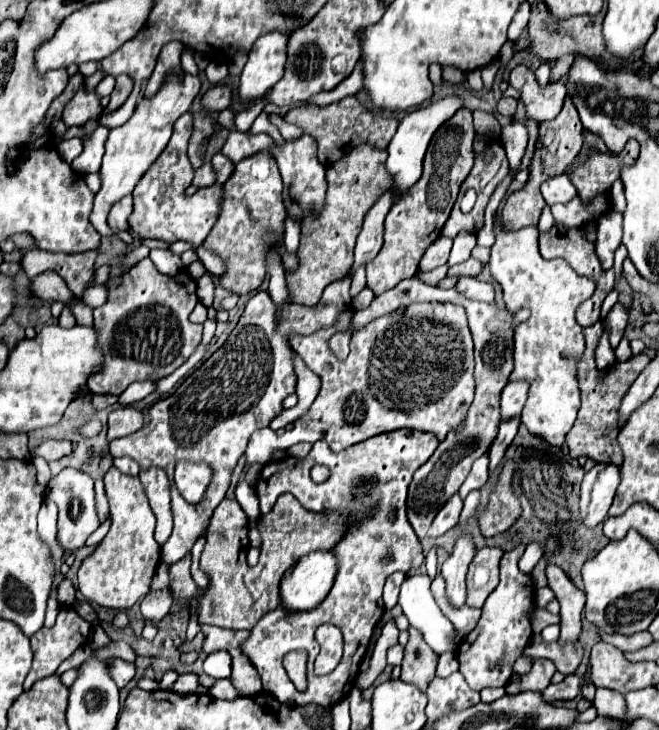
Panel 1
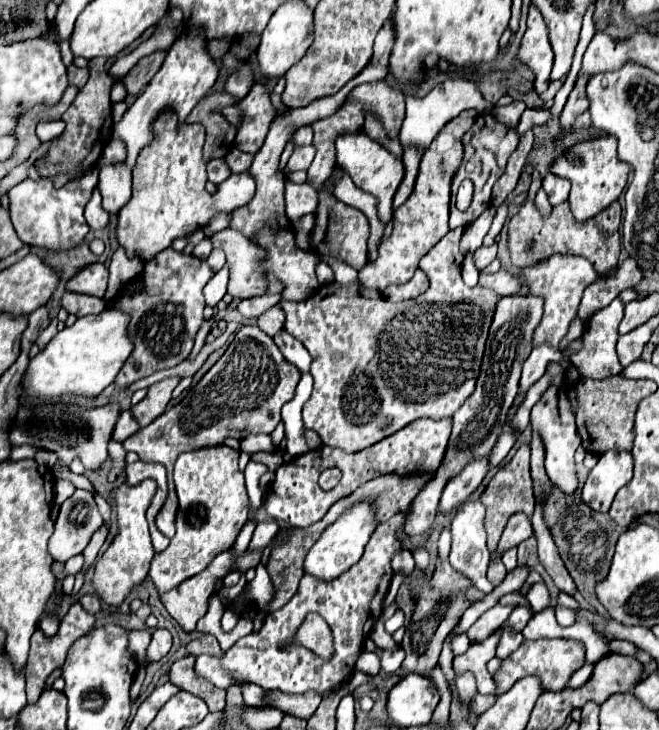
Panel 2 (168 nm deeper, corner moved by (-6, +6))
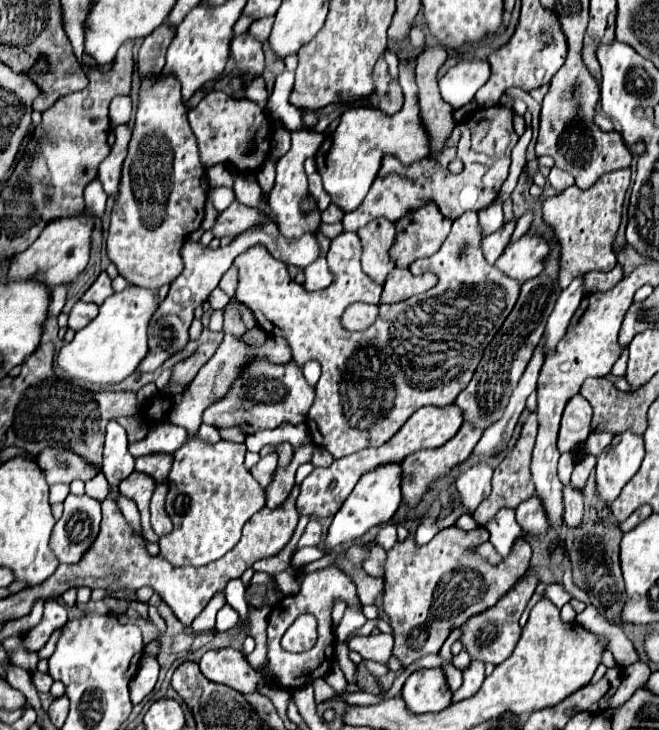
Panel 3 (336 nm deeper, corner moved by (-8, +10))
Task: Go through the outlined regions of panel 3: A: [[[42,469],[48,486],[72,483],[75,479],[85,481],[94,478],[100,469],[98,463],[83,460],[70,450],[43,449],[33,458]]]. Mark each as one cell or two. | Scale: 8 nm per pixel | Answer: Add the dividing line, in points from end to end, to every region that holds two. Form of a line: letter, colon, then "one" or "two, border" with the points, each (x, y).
A: one

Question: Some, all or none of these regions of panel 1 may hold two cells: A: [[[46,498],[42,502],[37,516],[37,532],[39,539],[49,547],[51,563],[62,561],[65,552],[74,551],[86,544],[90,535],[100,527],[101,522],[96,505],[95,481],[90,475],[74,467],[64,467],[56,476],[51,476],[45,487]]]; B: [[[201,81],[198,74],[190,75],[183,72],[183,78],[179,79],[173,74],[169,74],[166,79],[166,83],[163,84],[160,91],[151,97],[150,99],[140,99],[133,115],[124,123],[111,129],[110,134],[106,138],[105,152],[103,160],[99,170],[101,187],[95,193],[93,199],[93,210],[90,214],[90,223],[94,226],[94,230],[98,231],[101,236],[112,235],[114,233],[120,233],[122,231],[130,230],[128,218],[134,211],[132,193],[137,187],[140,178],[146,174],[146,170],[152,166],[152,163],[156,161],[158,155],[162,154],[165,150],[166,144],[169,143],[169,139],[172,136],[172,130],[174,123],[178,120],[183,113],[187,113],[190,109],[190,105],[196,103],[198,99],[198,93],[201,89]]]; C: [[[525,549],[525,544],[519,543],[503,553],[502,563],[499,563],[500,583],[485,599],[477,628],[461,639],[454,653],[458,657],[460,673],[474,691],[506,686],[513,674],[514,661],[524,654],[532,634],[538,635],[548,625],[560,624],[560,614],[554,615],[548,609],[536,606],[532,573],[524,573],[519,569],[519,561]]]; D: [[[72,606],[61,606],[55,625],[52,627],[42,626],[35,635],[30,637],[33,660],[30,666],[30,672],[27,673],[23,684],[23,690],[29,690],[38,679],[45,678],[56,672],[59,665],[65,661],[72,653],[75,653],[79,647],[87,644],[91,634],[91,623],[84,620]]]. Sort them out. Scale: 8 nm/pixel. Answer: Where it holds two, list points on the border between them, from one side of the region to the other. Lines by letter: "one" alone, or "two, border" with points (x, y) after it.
A: two, border (46, 498), (49, 498), (56, 505), (57, 541), (64, 552)
B: two, border (130, 195), (127, 194), (120, 198), (109, 209), (107, 225), (112, 230)
C: two, border (537, 607), (528, 616), (533, 632)
D: one

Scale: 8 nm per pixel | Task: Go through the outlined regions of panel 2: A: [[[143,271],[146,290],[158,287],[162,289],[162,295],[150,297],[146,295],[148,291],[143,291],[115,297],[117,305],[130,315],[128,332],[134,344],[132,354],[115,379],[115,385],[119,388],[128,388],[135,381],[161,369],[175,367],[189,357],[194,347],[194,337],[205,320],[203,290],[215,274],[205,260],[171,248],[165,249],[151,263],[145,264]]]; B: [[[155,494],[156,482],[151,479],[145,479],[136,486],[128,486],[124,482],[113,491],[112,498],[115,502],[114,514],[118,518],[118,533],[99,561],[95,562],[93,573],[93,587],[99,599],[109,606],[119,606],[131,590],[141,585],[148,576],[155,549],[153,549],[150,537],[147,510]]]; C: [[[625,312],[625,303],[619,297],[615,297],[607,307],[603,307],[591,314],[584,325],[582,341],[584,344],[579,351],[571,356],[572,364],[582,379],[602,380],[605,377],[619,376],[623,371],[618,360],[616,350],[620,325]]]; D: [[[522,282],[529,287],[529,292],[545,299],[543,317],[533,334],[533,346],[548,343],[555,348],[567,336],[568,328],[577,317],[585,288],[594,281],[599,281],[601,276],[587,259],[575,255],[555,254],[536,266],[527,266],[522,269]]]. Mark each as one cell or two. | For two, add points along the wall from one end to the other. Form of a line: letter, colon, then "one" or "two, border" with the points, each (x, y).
A: one
B: one
C: one
D: one

